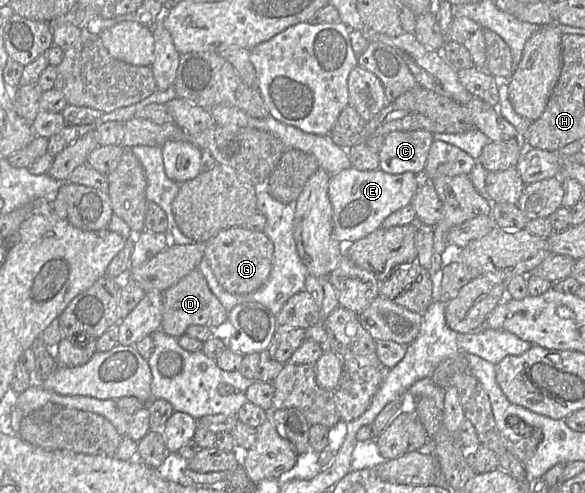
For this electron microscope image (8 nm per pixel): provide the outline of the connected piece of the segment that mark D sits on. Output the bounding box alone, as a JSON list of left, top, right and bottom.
[161,269,228,338]

